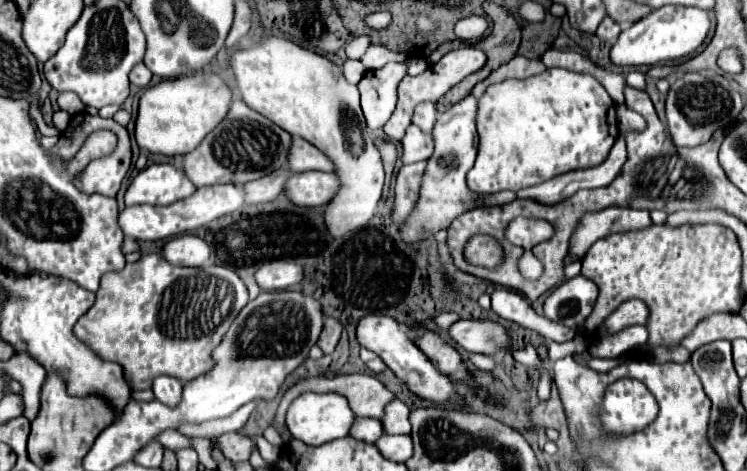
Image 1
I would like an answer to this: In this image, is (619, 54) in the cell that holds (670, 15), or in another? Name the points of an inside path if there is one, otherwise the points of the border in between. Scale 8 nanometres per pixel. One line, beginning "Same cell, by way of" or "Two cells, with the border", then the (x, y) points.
Same cell, by way of (654, 18), (641, 45)

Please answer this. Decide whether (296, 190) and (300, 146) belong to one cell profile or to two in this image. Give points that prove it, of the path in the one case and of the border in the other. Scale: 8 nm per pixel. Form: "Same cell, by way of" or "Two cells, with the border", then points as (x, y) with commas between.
Two cells, with the border (293, 172), (304, 172), (313, 170), (325, 172), (334, 171)

